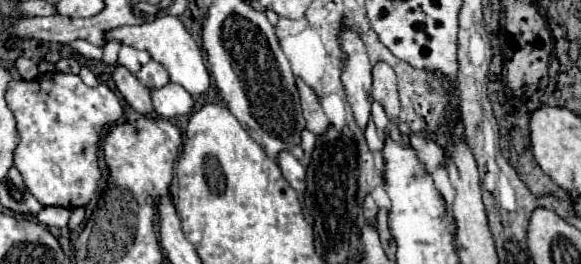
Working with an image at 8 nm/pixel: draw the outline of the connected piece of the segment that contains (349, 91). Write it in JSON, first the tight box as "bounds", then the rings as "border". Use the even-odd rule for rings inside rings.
{"bounds":[342,29,372,131],"border":[[[352,29],[342,33],[342,49],[346,53],[346,69],[342,73],[346,97],[358,127],[366,131],[372,111],[372,67],[360,37]]]}

